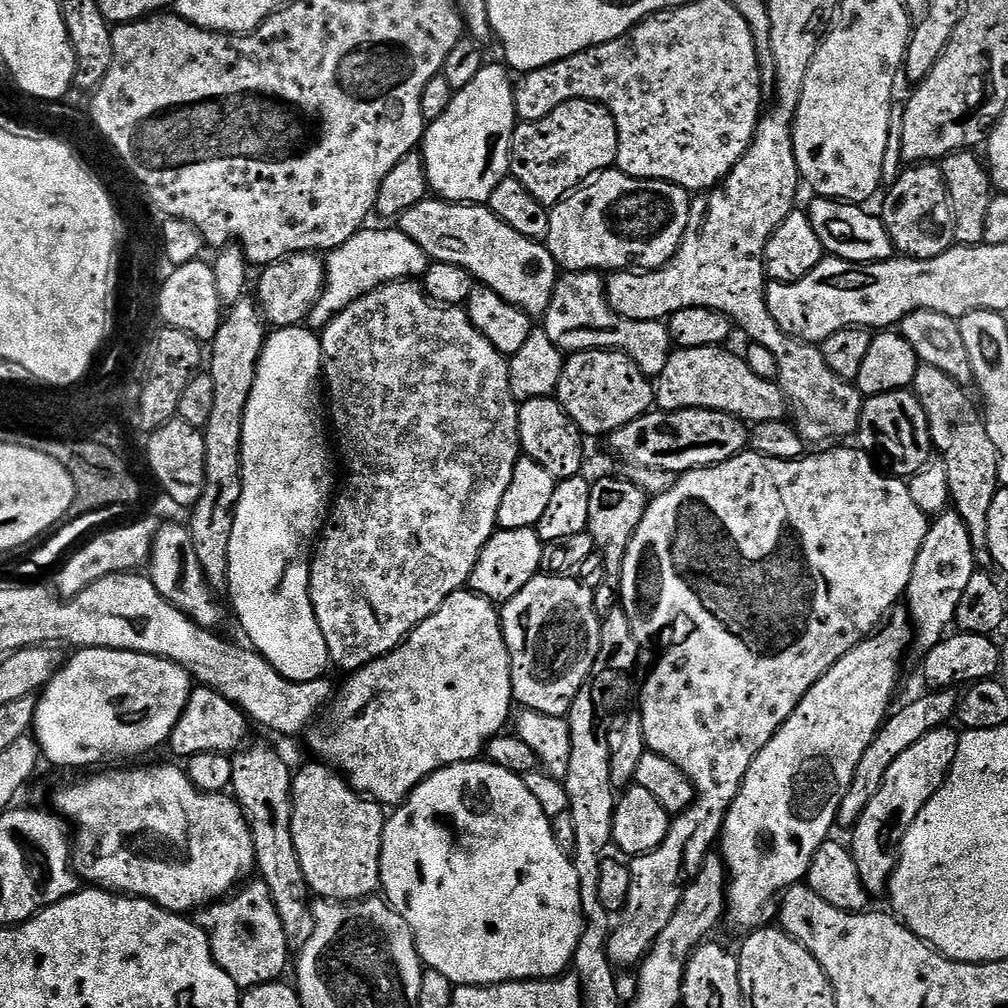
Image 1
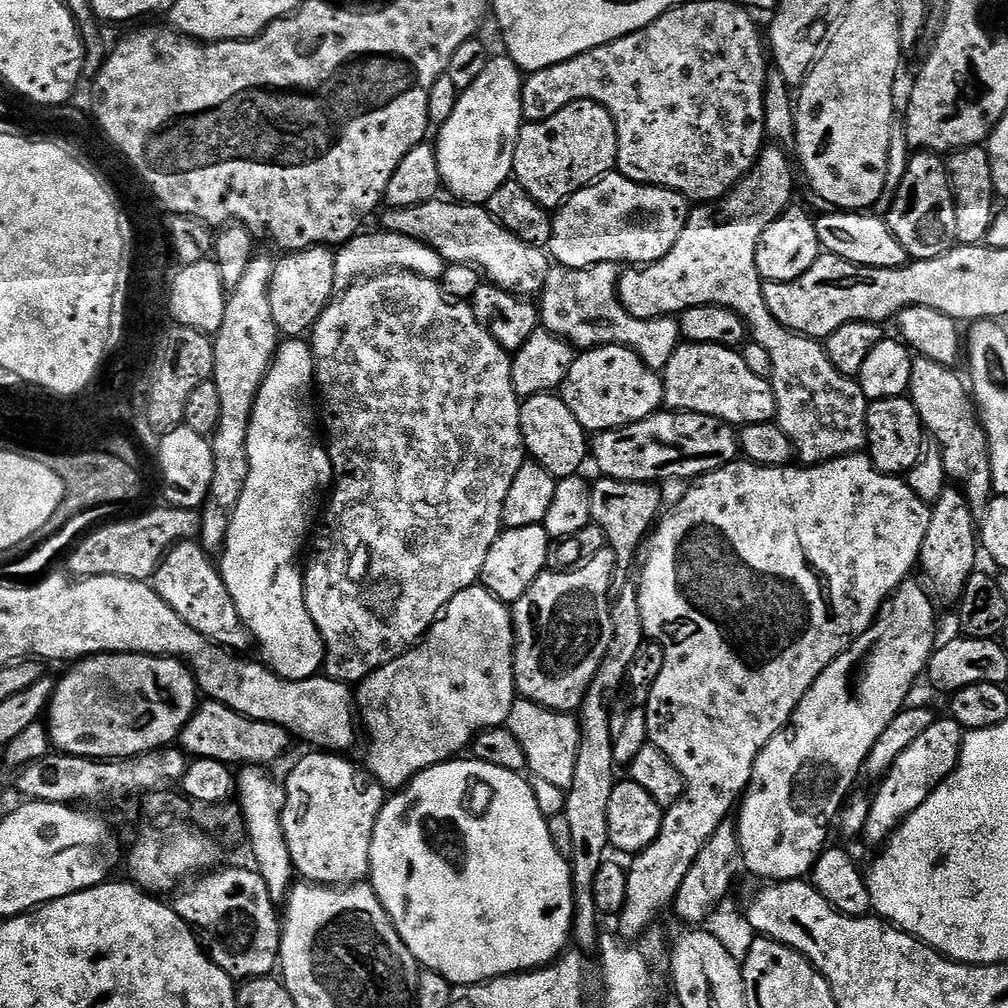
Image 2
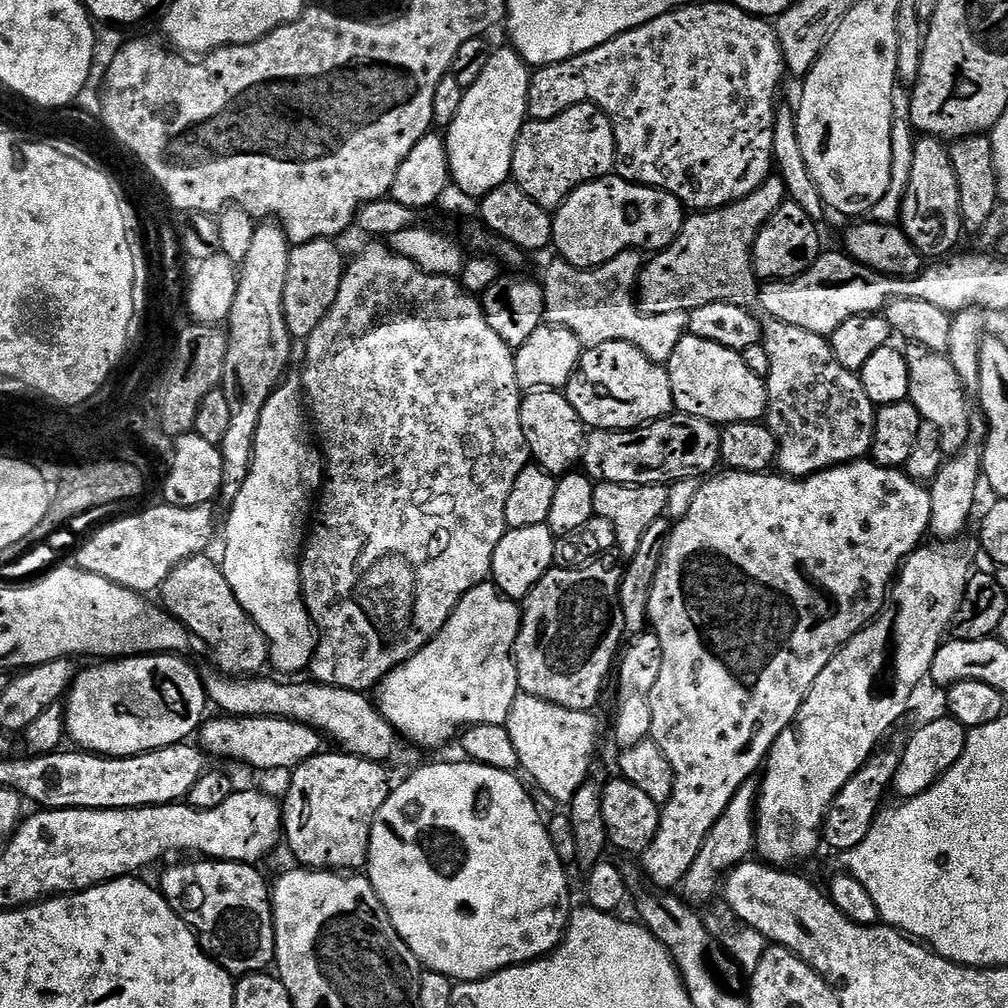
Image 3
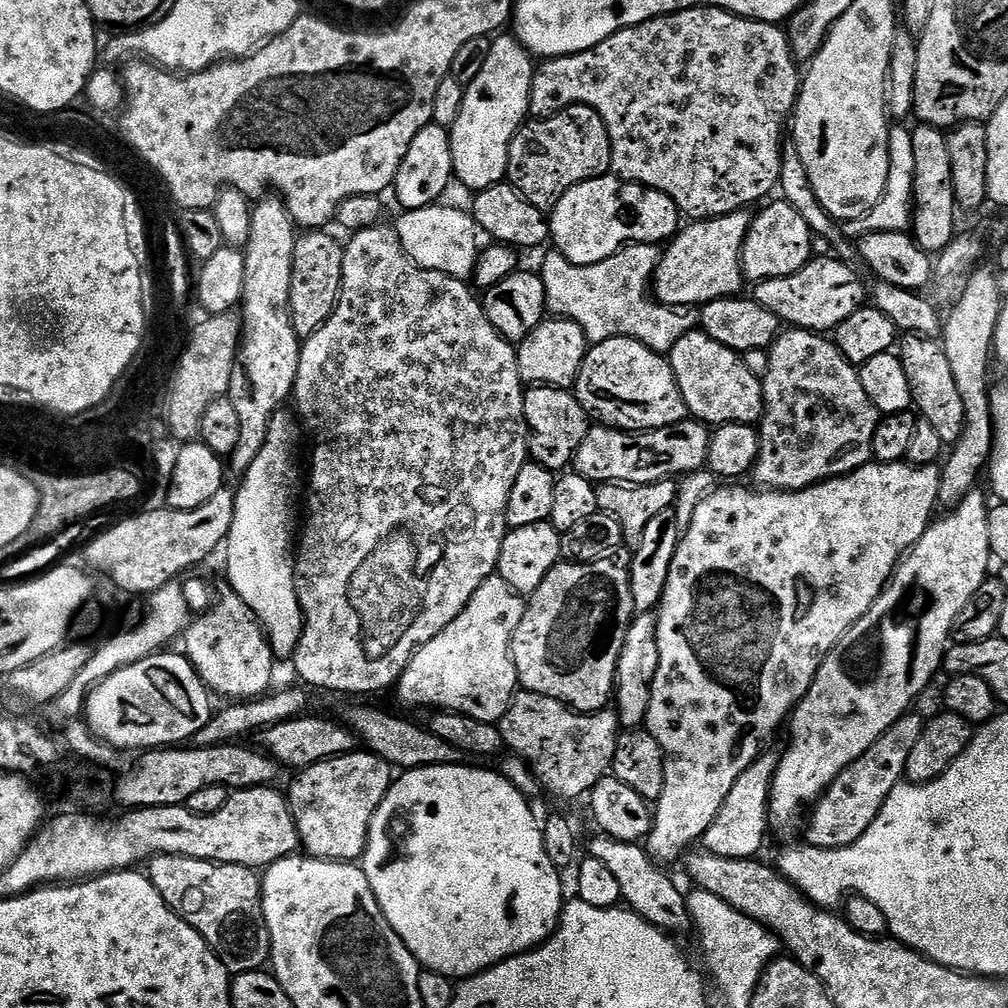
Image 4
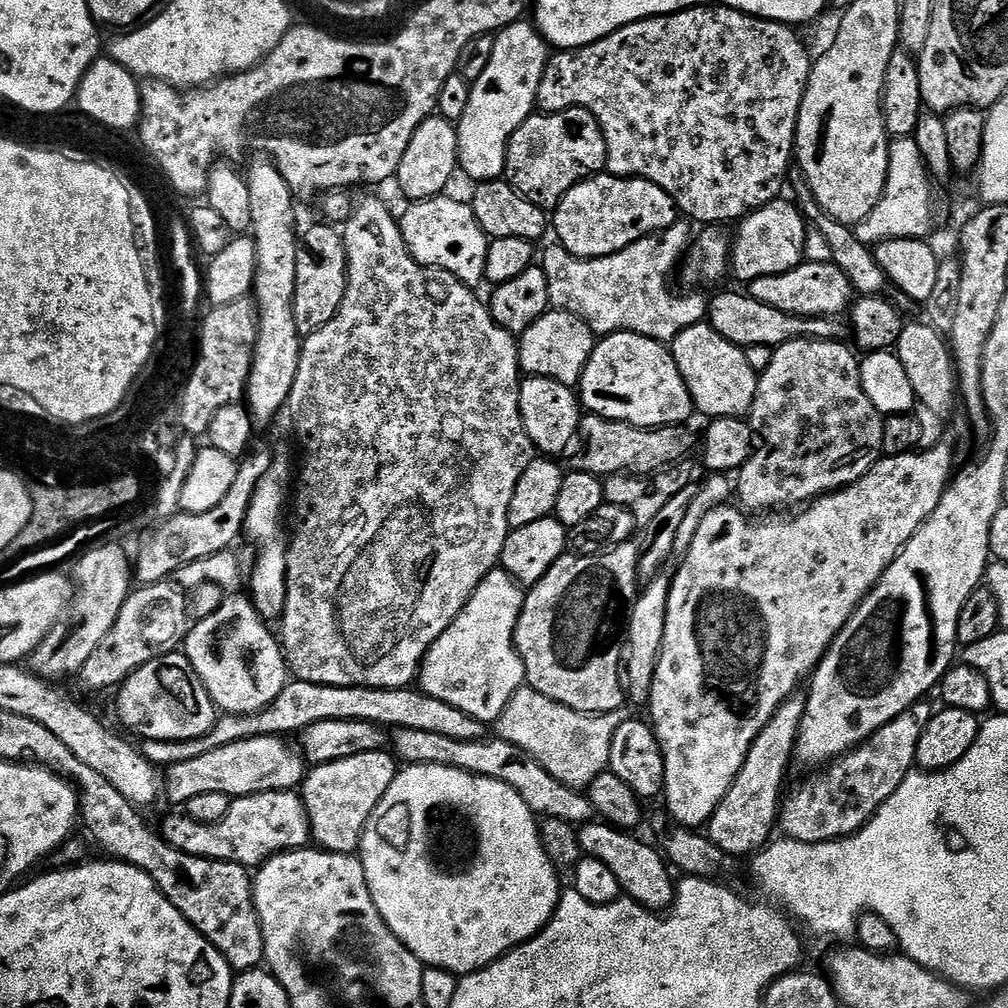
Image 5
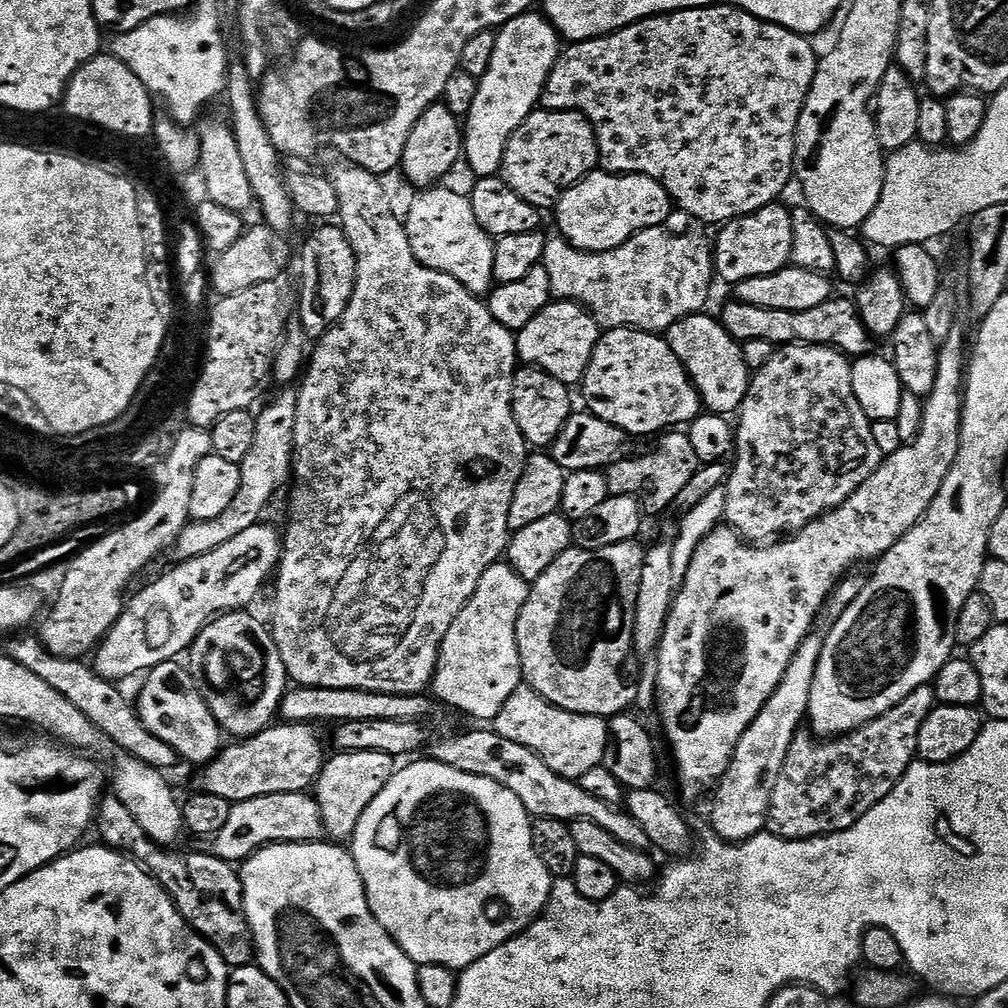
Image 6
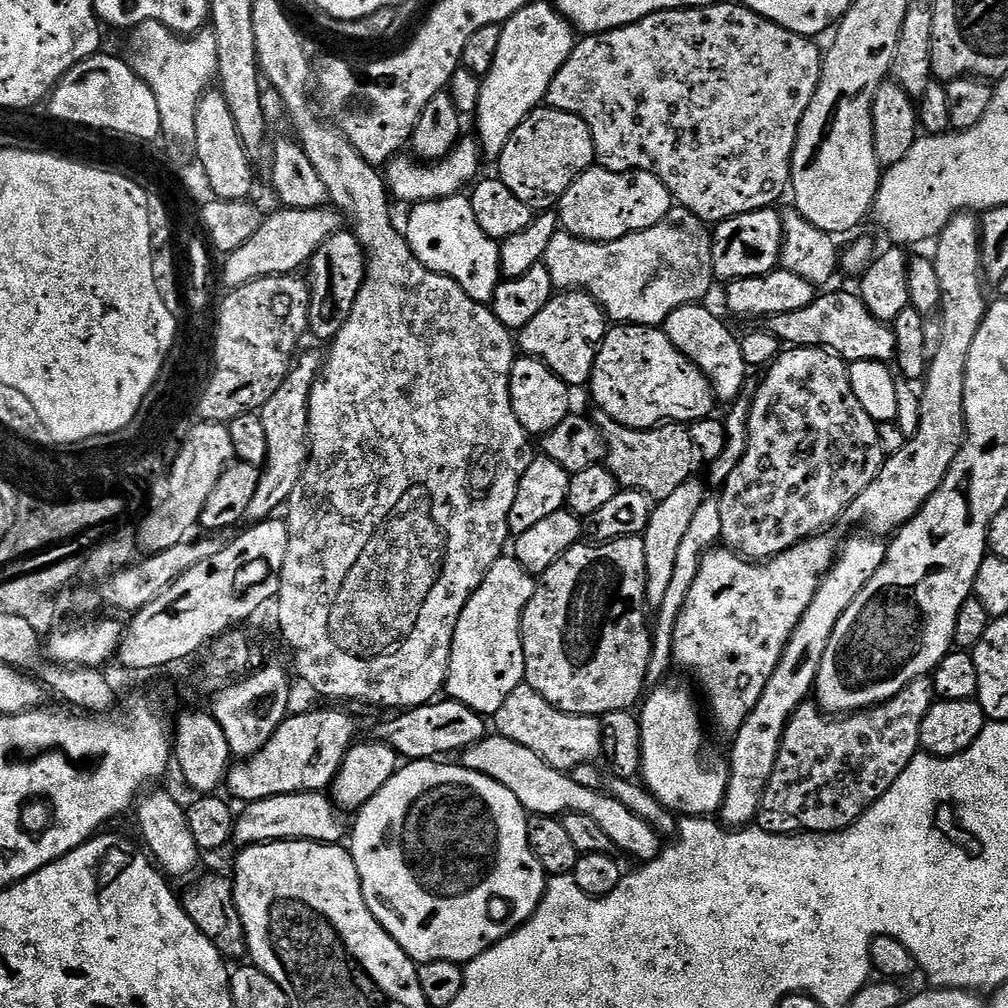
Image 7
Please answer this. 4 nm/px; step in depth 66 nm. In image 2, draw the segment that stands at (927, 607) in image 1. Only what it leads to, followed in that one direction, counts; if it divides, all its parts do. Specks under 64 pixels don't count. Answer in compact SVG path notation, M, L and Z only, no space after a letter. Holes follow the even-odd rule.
M956 486L944 487L940 497L930 507L930 526L926 529L918 564L921 569L924 567L925 574L932 576L933 582L942 591L956 594L963 589L964 583L977 567L978 520L963 491Z

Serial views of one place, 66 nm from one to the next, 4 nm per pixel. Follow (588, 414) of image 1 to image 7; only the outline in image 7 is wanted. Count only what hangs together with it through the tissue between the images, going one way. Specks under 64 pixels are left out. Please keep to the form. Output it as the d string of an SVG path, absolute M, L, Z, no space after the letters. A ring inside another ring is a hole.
M618 324L609 327L604 341L596 351L596 361L592 371L590 389L596 399L599 411L607 416L609 421L625 424L628 428L654 428L669 422L691 426L698 420L707 420L713 415L712 383L679 352L666 338L660 328L643 328L637 324Z

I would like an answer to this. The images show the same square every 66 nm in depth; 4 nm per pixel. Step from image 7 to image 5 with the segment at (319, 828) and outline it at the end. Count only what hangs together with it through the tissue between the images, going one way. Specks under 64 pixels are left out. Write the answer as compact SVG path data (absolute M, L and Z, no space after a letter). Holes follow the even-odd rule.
M295 791L263 792L237 796L222 822L194 822L187 814L172 816L162 827L162 835L172 847L198 858L225 860L249 870L259 869L272 856L309 847L312 840L310 822L303 799Z

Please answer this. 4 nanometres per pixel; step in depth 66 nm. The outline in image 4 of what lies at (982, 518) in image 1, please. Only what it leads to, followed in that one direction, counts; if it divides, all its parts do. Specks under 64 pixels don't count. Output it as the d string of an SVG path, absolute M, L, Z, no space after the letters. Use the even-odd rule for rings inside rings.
M908 334L899 341L898 355L902 370L906 370L906 382L910 382L912 402L915 411L930 426L946 446L956 443L964 429L964 407L958 386L954 383L954 374L950 371L950 362L946 359L943 343L931 336ZM920 411L920 412L919 412Z

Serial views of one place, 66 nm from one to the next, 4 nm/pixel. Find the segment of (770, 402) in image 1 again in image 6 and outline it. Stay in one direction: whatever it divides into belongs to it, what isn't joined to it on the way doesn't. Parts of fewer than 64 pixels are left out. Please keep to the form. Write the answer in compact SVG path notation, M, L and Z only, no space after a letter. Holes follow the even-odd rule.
M708 315L687 316L674 322L667 330L666 339L698 390L701 405L709 413L731 417L739 413L740 403L748 393L750 369L746 366L741 341L735 340L715 315Z

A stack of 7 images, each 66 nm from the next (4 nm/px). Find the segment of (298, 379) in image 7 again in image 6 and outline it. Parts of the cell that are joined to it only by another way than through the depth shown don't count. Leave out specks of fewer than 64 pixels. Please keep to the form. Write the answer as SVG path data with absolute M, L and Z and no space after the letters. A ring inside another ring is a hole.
M284 390L280 397L273 404L265 406L256 416L256 429L254 430L254 446L250 446L250 454L240 463L240 489L234 496L234 502L226 508L225 513L218 514L218 518L213 520L192 520L182 530L182 534L175 542L175 547L180 548L178 554L180 560L198 558L202 554L210 554L210 550L218 550L218 546L230 542L230 538L238 538L242 530L250 530L255 524L261 523L264 511L268 508L268 503L272 500L272 495L283 486L289 483L290 477L294 472L294 418L296 417L296 392Z

